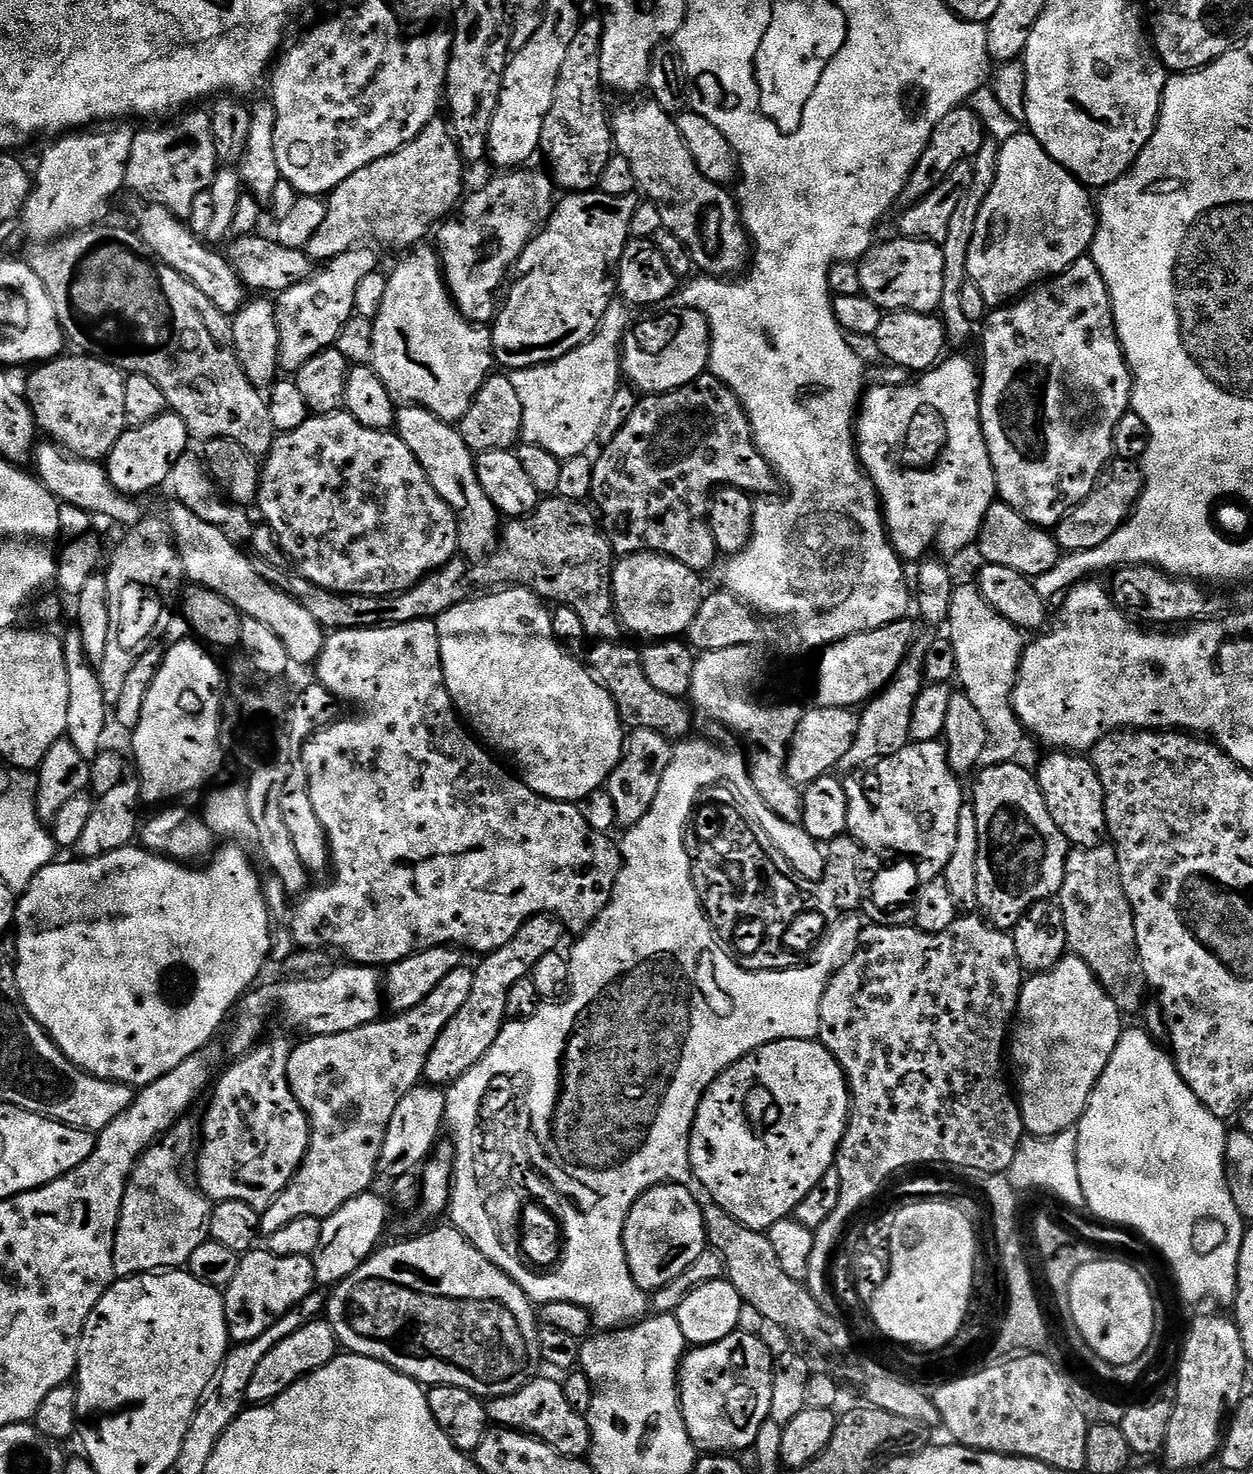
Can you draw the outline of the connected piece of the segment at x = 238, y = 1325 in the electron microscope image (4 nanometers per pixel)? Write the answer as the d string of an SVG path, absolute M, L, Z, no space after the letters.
M267 1250L243 1253L234 1282L230 1282L222 1292L229 1337L236 1344L258 1338L258 1334L270 1330L278 1318L299 1309L300 1303L313 1295L316 1287L316 1271L310 1256L279 1256Z

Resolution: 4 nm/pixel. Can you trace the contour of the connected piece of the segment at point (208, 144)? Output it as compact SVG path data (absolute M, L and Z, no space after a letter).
M188 110L183 113L179 118L173 119L171 122L164 122L161 128L144 128L141 132L137 131L132 137L132 146L130 154L130 162L126 166L126 182L124 183L125 189L130 193L133 192L136 196L141 196L139 199L146 204L157 204L166 210L170 210L173 214L181 218L188 218L188 215L196 208L196 199L200 195L207 193L212 187L214 178L218 171L218 157L216 155L216 147L214 146L214 134L212 133L212 118L207 111L192 112L196 110Z

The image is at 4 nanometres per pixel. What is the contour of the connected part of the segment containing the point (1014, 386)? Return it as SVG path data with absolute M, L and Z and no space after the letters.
M1086 255L1078 262L1071 264L1059 276L1043 281L1015 302L995 309L983 321L982 327L984 327L984 364L982 360L980 425L994 466L996 491L1003 503L1018 510L1018 514L1026 517L1031 524L1037 524L1039 528L1055 529L1061 518L1068 515L1073 508L1077 508L1092 493L1094 486L1100 480L1100 475L1113 459L1114 430L1118 422L1122 422L1124 415L1129 412L1132 402L1132 371L1128 368L1128 359L1125 358L1120 340L1116 336L1110 290L1091 255Z

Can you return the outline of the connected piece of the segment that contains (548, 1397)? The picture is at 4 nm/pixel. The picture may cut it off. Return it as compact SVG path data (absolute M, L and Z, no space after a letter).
M537 1375L536 1379L514 1394L491 1397L487 1401L489 1421L501 1428L512 1428L516 1432L535 1436L545 1444L551 1444L563 1456L587 1457L592 1447L592 1431L587 1415L570 1406L559 1379L551 1380L544 1375Z

